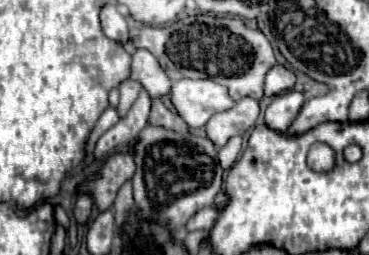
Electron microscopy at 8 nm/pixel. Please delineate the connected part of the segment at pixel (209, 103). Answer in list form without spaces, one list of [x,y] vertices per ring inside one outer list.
[[[184,78],[172,84],[172,104],[190,128],[204,128],[212,114],[230,110],[236,102],[218,82]]]

